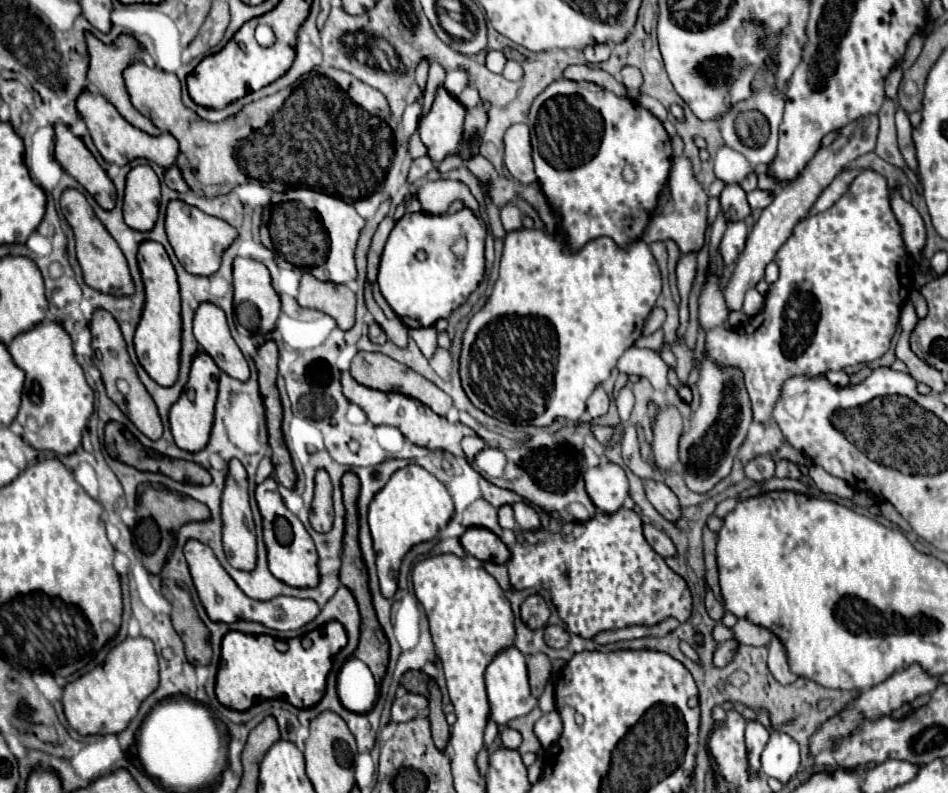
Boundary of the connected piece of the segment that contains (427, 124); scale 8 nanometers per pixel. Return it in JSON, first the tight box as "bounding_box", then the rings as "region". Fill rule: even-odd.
{"bounding_box":[418,86,466,162],"region":[[[440,86],[436,90],[436,98],[432,102],[430,112],[418,122],[420,138],[428,146],[430,158],[434,162],[444,160],[450,152],[456,150],[464,116],[466,108],[462,106],[462,102]]]}

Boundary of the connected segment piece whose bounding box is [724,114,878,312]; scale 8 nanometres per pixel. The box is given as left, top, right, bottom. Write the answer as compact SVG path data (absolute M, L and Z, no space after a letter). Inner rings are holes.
M866 116L862 122L852 122L848 126L844 126L840 130L840 138L834 140L830 146L822 146L816 156L806 164L804 172L796 178L790 180L772 200L772 204L768 208L762 210L754 230L748 234L746 240L746 248L740 254L736 268L732 272L732 276L726 282L724 288L724 302L726 302L726 310L728 312L738 312L742 310L742 302L744 302L744 294L750 288L756 288L756 284L764 278L764 268L766 264L770 264L776 256L776 250L788 240L788 236L792 234L794 226L808 214L808 208L814 204L814 200L818 198L818 194L838 176L838 172L842 172L844 166L848 166L852 160L856 160L862 154L868 154L874 150L876 146L876 134L878 134L878 116Z

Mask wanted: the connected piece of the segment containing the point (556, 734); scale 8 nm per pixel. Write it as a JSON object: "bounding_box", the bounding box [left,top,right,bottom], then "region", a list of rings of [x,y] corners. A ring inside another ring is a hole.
{"bounding_box":[534,712,562,748],"region":[[[558,712],[542,714],[542,718],[534,726],[534,732],[536,732],[536,736],[538,736],[538,740],[542,742],[544,748],[548,748],[550,744],[554,744],[560,738],[560,732],[562,732],[560,714]]]}

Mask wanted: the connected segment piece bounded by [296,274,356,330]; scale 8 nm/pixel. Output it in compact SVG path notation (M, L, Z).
M302 274L296 300L300 306L316 308L332 316L342 330L350 330L354 326L356 296L344 284L320 282L312 274Z

